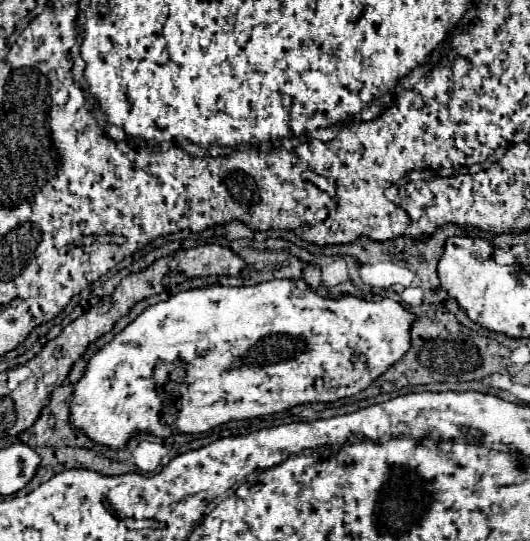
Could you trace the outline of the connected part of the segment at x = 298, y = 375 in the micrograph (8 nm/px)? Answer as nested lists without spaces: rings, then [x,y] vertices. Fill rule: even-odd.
[[[269,280],[269,282],[255,284],[255,286],[213,284],[213,286],[205,286],[205,288],[183,290],[165,302],[157,302],[157,304],[145,308],[131,324],[127,324],[119,334],[115,334],[109,344],[105,344],[97,354],[93,354],[89,358],[85,374],[75,384],[75,390],[73,390],[69,424],[71,424],[71,428],[79,430],[81,434],[85,434],[91,442],[95,442],[99,446],[107,446],[111,450],[123,450],[127,446],[127,442],[133,436],[137,436],[139,432],[153,434],[159,438],[167,438],[171,434],[201,434],[201,432],[207,432],[219,424],[227,424],[231,420],[251,420],[251,418],[259,418],[259,416],[267,416],[267,414],[277,414],[277,412],[285,412],[299,404],[337,402],[341,398],[349,398],[349,396],[369,388],[381,374],[385,374],[393,364],[397,364],[397,360],[401,360],[401,356],[405,356],[405,352],[411,348],[413,322],[417,322],[417,316],[413,312],[405,310],[403,304],[399,304],[391,298],[383,298],[379,302],[369,302],[363,298],[355,298],[351,294],[343,294],[341,298],[323,298],[309,284],[305,284],[305,280]],[[155,360],[165,360],[165,362],[177,364],[175,370],[167,378],[165,394],[159,394],[159,388],[155,386],[155,378],[153,378]],[[165,406],[167,408],[171,406],[169,412],[173,412],[173,420],[165,420]]]

